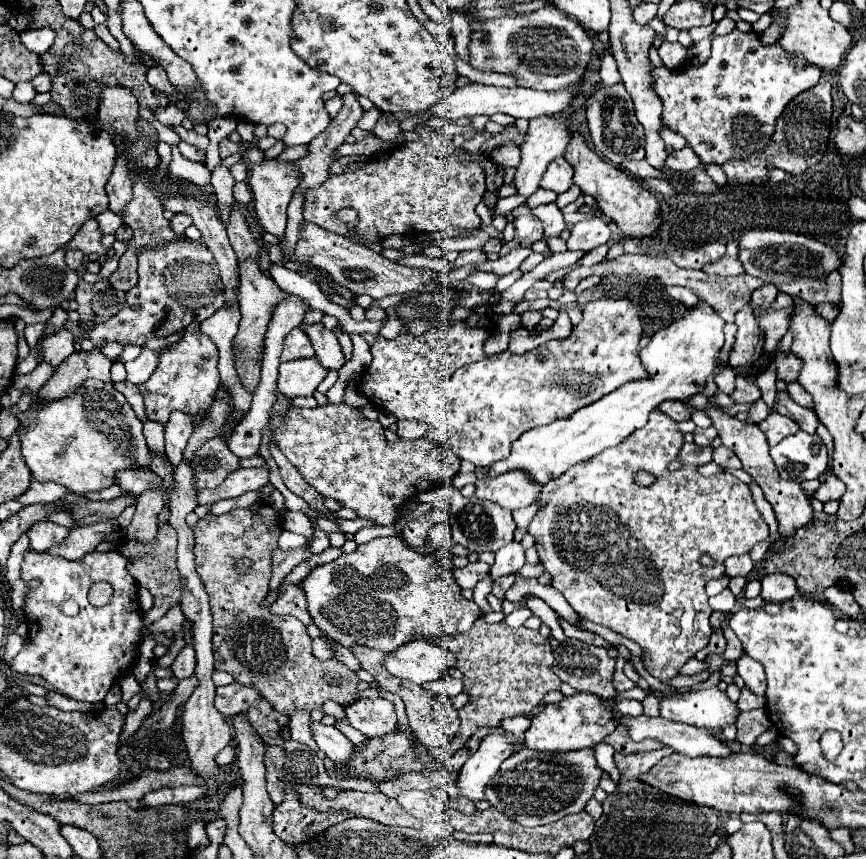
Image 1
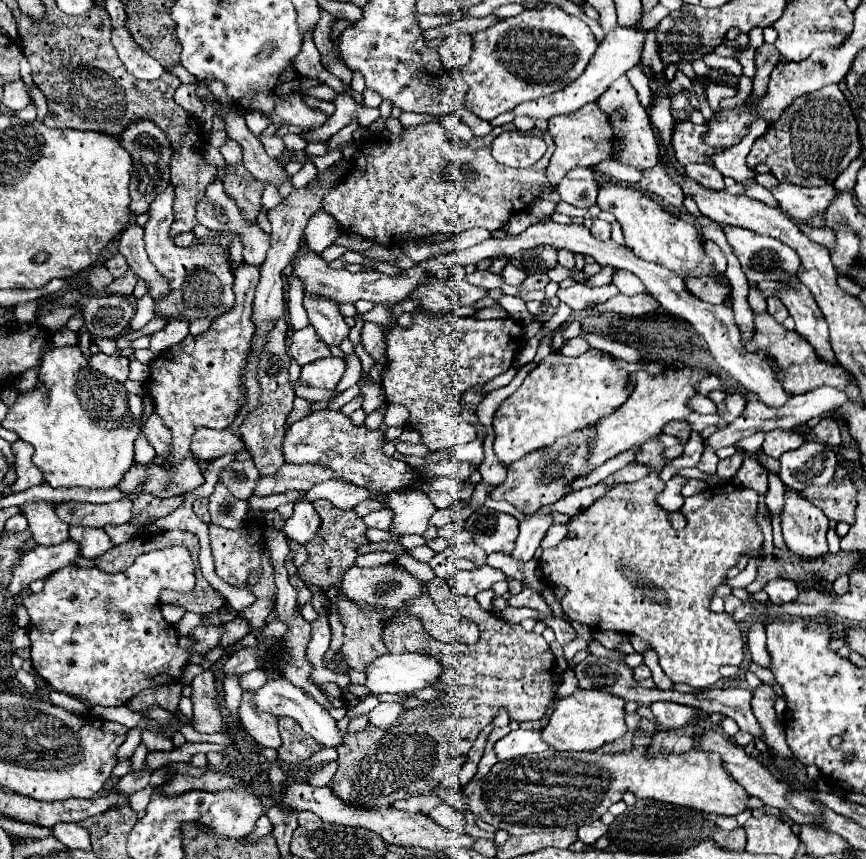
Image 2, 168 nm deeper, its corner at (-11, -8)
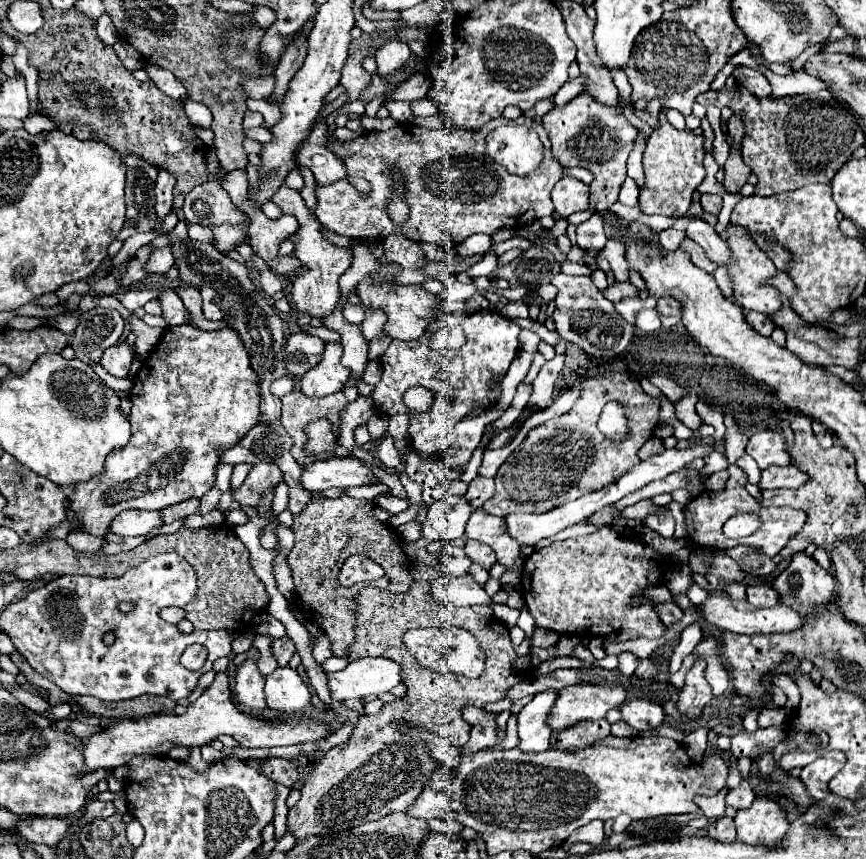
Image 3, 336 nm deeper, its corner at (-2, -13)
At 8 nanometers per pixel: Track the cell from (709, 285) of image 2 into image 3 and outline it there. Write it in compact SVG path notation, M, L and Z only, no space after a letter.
M657 299L657 305L655 305L655 311L659 315L675 315L679 317L679 305L675 305L675 301L663 301L663 299Z

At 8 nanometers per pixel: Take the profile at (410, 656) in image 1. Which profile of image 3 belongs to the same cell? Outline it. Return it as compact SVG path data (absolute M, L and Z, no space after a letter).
M363 657L351 661L345 669L327 673L331 699L347 701L367 695L381 695L401 683L401 669L395 661L383 657Z

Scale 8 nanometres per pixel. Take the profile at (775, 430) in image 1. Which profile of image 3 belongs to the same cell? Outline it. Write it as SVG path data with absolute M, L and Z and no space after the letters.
M765 429L765 431L757 431L745 451L757 461L759 469L767 469L771 465L787 465L789 457L785 451L785 439L781 433Z

